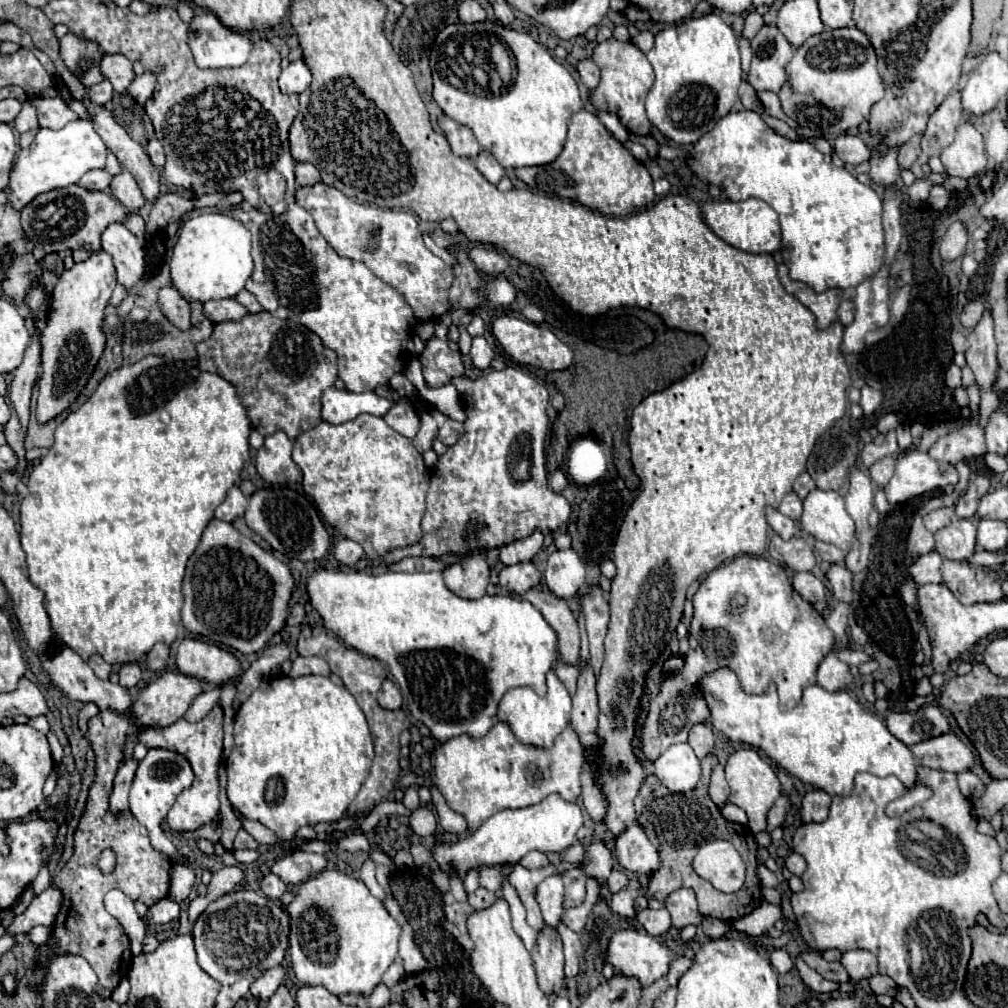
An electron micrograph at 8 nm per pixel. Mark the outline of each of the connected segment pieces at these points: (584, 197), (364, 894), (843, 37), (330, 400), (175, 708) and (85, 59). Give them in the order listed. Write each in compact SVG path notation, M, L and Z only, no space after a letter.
M585 109L571 117L565 147L553 163L521 167L515 171L515 175L531 189L537 189L545 195L577 201L611 217L629 215L641 207L649 207L655 199L653 179L647 167L641 161L635 161L635 157L601 125L597 115Z
M323 871L299 885L293 903L287 907L291 915L289 953L297 979L303 985L323 985L333 995L371 995L381 985L383 973L399 957L399 925L387 913L383 903L375 899L361 879L349 877L339 871Z
M855 25L843 29L827 29L819 35L809 37L801 47L795 49L795 57L785 65L787 81L779 91L781 107L787 117L795 119L801 127L809 127L821 131L823 135L841 135L851 127L859 127L859 123L869 117L869 109L883 97L885 87L877 73L877 57L875 51L863 31Z
M331 387L323 393L321 405L323 405L323 409L321 409L323 421L331 423L331 425L341 425L345 421L355 419L361 413L383 417L391 409L393 399L377 397L375 393L355 395L355 393L345 393L341 389Z
M165 671L163 675L153 679L151 683L147 683L139 691L137 699L133 701L133 721L137 723L137 727L149 727L149 725L165 727L165 725L171 725L187 713L187 709L191 707L195 697L201 695L203 691L205 691L205 687L203 687L201 679L183 675L179 671Z
M67 33L61 39L61 57L65 59L65 65L71 69L71 73L79 75L85 85L95 85L101 83L105 77L101 75L101 59L103 51L99 43L81 39L73 33Z

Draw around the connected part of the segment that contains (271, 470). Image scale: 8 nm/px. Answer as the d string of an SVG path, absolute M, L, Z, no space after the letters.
M275 431L265 437L261 449L257 449L255 467L267 483L299 483L301 469L291 459L293 441L283 433Z

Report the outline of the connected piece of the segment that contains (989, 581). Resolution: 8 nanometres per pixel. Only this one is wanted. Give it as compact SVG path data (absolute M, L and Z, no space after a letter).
M943 559L941 573L943 573L943 583L965 605L1003 599L1001 585L991 575L987 575L981 567L975 567L967 561Z

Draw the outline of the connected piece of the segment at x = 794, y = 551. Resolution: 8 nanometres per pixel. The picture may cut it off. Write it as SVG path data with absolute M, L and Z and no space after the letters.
M773 535L771 545L769 545L769 553L779 563L783 559L783 563L795 573L807 573L817 563L811 543L803 537L793 537L789 541L783 541L779 535Z

